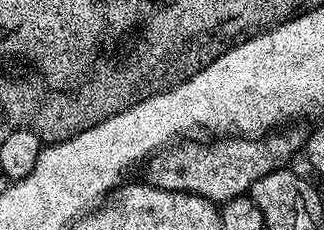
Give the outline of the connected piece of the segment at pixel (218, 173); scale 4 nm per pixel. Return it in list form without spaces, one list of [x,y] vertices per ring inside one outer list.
[[[279,129],[274,133],[268,133],[262,137],[223,137],[218,141],[207,141],[211,143],[191,143],[195,141],[179,141],[174,145],[154,154],[150,159],[146,160],[145,168],[147,167],[147,175],[145,175],[146,182],[150,183],[153,187],[160,187],[166,191],[188,191],[191,195],[200,195],[203,199],[209,200],[211,203],[216,205],[222,205],[228,203],[233,197],[238,195],[246,195],[250,192],[253,181],[261,181],[261,177],[266,177],[268,173],[273,173],[274,171],[282,171],[288,166],[287,163],[295,155],[295,150],[302,148],[305,143],[304,132],[291,131],[295,129]]]

